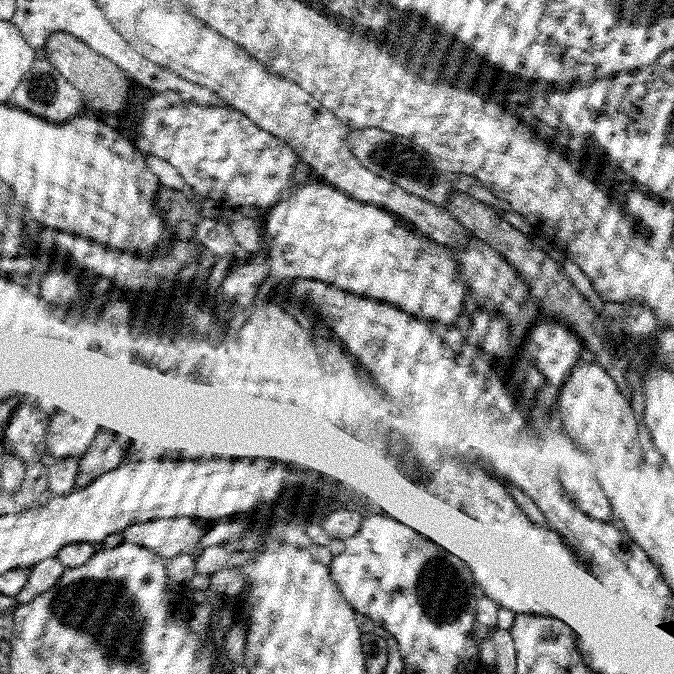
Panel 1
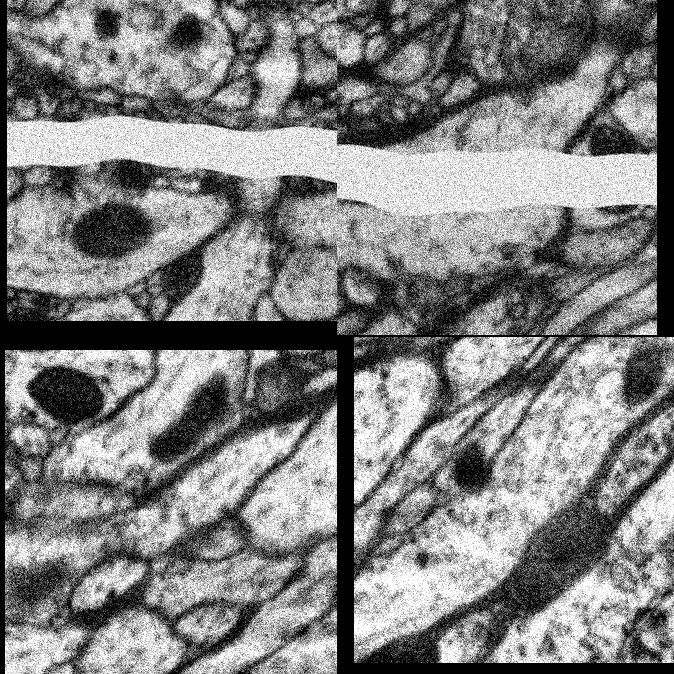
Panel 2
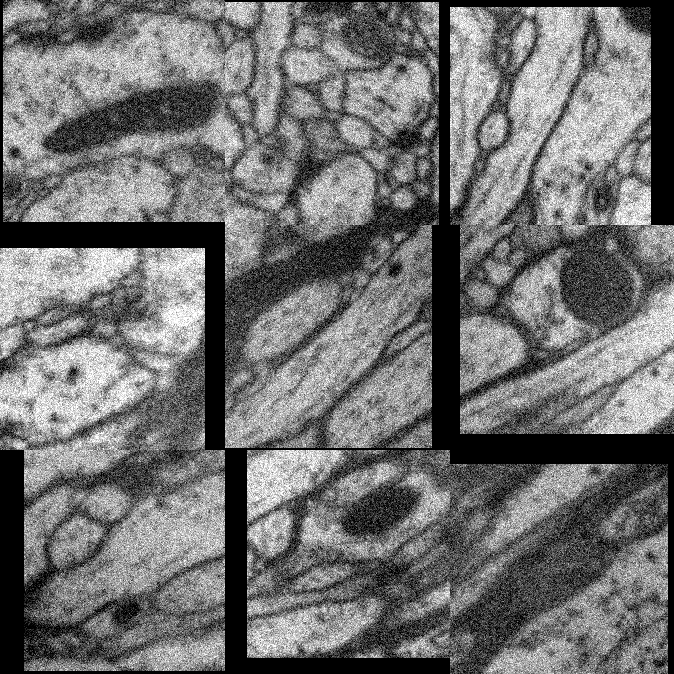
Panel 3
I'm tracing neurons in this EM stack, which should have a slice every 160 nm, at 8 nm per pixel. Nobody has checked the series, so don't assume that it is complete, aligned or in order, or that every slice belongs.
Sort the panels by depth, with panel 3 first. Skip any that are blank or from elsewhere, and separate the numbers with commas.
3, 1, 2

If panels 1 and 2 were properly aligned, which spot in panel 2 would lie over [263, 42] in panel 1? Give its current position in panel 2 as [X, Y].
[630, 359]

